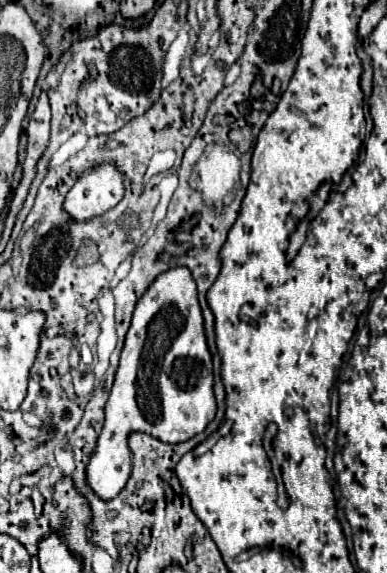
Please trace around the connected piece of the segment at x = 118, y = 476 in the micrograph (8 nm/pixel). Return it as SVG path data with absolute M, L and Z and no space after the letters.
M173 267L161 273L137 301L131 327L125 335L125 347L121 351L119 369L105 405L105 423L97 439L97 445L89 457L85 469L85 481L103 501L115 499L125 487L131 475L131 455L127 437L133 431L145 431L165 443L183 443L201 433L215 417L213 395L213 363L203 329L203 313L197 301L197 287L187 267Z

